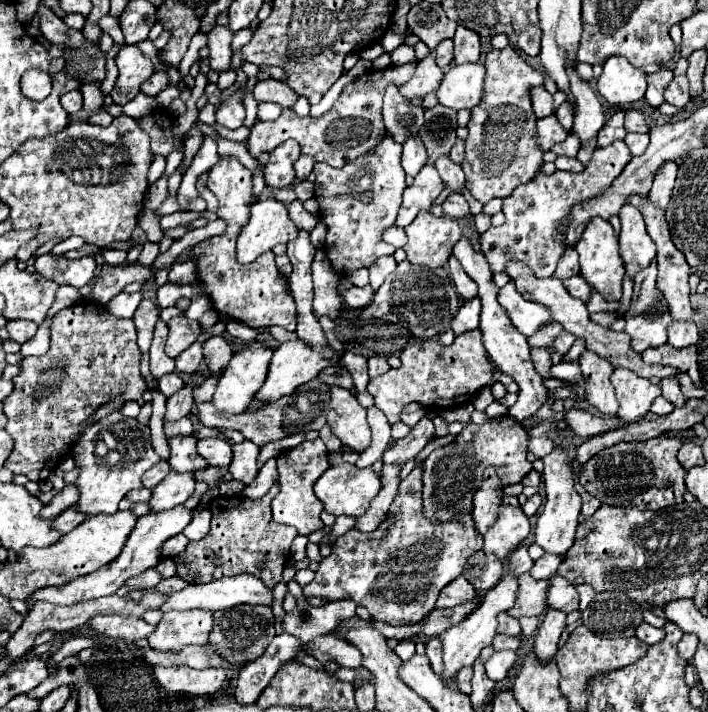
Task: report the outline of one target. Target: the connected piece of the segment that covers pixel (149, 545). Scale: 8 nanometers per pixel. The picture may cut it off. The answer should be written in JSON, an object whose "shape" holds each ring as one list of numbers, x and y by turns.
{"shape":[[179,506,179,508,171,508,167,512,159,512,159,514,145,514,137,520,135,528,131,530,131,536,127,538,127,544,123,546,123,552,107,566,99,568,97,572,93,574,87,574,87,576,81,576,79,580,73,580,71,584,65,584,65,586,49,586,49,588,41,588,37,590,35,594,31,594,25,604,27,608,31,610,35,602,51,602,51,604,59,604,59,606,69,606,69,604,77,604,77,602,83,602,83,600,95,600,95,598,101,598,101,596,111,596,115,594,129,578,149,570,149,568,155,568,157,562,159,562,159,548,161,544,175,536,175,534,181,534,181,530,191,522,191,510,187,510,185,506]]}

